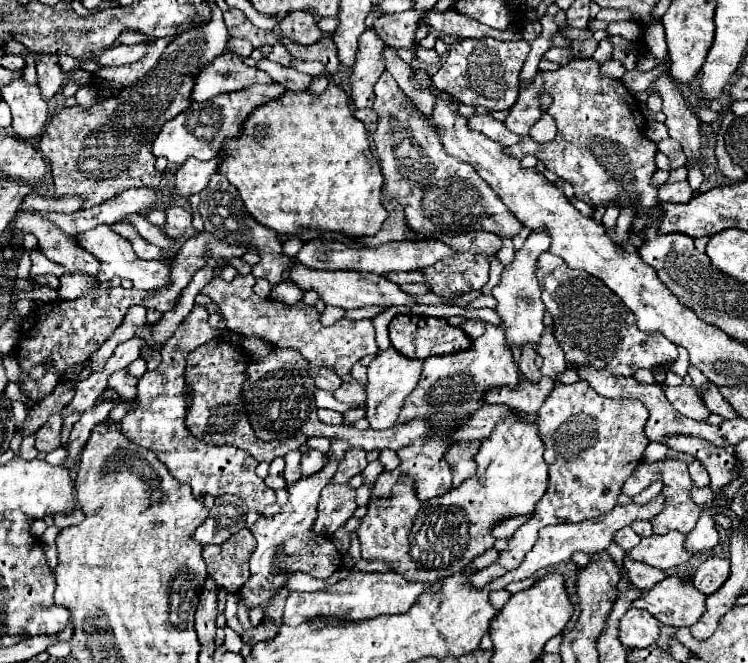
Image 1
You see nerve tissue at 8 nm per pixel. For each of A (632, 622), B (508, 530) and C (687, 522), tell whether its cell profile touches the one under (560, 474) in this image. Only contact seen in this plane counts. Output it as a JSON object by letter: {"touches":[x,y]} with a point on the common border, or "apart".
{"A":"apart","B":{"touches":[520,526]},"C":{"touches":[628,476]}}

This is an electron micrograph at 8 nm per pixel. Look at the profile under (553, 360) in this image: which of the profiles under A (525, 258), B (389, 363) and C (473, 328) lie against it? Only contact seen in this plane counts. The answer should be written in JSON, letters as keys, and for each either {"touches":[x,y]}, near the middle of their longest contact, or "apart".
{"A":{"touches":[540,338]},"B":"apart","C":"apart"}

